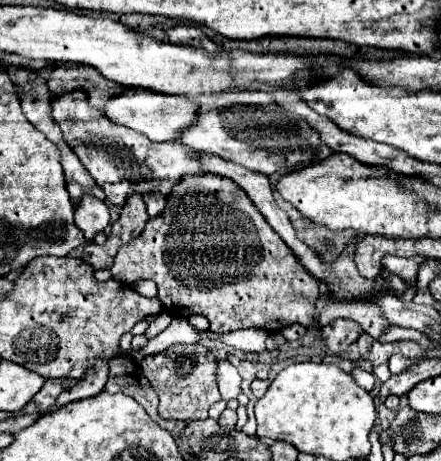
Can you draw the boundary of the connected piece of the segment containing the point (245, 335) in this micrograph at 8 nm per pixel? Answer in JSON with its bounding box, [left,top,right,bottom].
[217,329,267,353]

